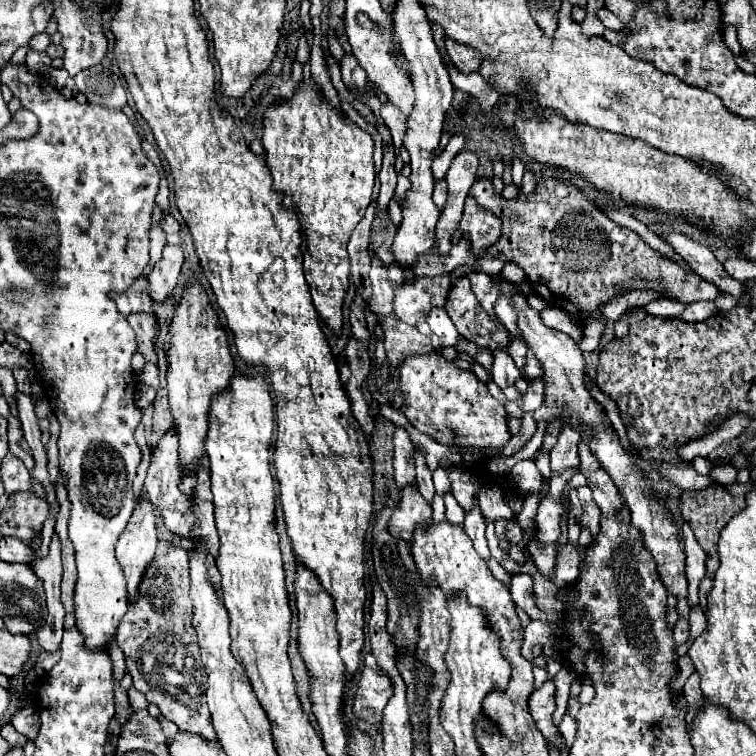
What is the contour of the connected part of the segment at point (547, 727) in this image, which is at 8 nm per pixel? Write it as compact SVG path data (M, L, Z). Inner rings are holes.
M545 681L539 689L533 691L529 699L529 711L537 723L537 729L551 741L559 741L559 749L563 747L563 737L559 729L553 725L551 715L555 711L555 685L553 681Z

